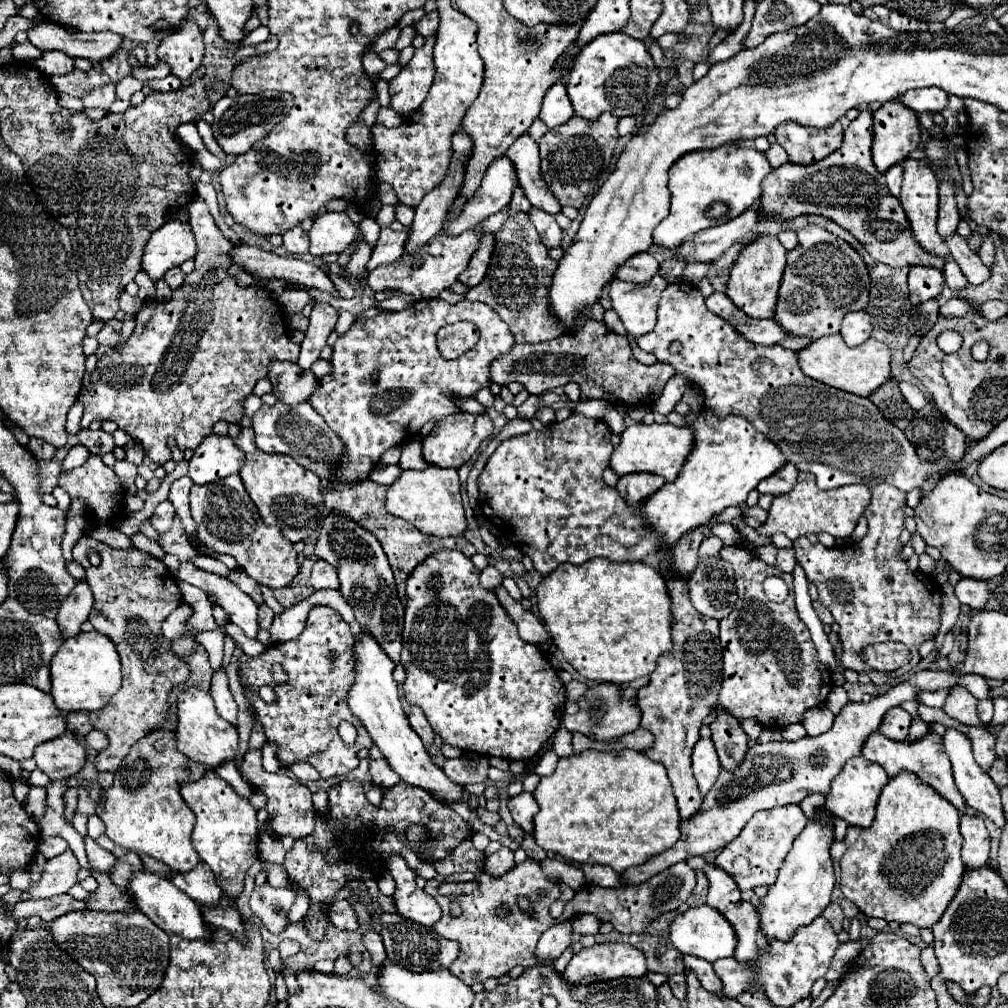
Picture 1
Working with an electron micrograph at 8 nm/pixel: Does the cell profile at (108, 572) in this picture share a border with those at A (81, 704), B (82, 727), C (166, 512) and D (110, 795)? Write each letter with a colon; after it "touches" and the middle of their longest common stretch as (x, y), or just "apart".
A: touches (120, 664)
B: touches (90, 720)
C: apart
D: touches (134, 745)

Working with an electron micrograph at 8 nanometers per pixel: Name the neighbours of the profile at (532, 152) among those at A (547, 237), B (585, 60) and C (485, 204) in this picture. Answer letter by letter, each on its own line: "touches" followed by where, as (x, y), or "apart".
A: touches (543, 210)
B: apart
C: touches (514, 168)

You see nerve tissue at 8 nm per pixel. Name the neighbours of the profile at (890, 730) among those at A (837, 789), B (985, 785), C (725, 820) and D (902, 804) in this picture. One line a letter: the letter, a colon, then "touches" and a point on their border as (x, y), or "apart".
A: apart
B: apart
C: touches (886, 713)
D: apart

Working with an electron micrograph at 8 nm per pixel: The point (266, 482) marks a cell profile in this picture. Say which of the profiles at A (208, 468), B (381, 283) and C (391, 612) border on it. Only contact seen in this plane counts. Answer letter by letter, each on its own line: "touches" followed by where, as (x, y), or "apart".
A: touches (244, 454)
B: apart
C: touches (321, 523)

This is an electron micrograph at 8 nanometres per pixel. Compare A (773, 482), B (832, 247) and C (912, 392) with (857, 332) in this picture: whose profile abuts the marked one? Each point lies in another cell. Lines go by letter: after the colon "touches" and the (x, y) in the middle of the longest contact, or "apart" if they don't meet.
A: apart
B: touches (845, 314)
C: apart

